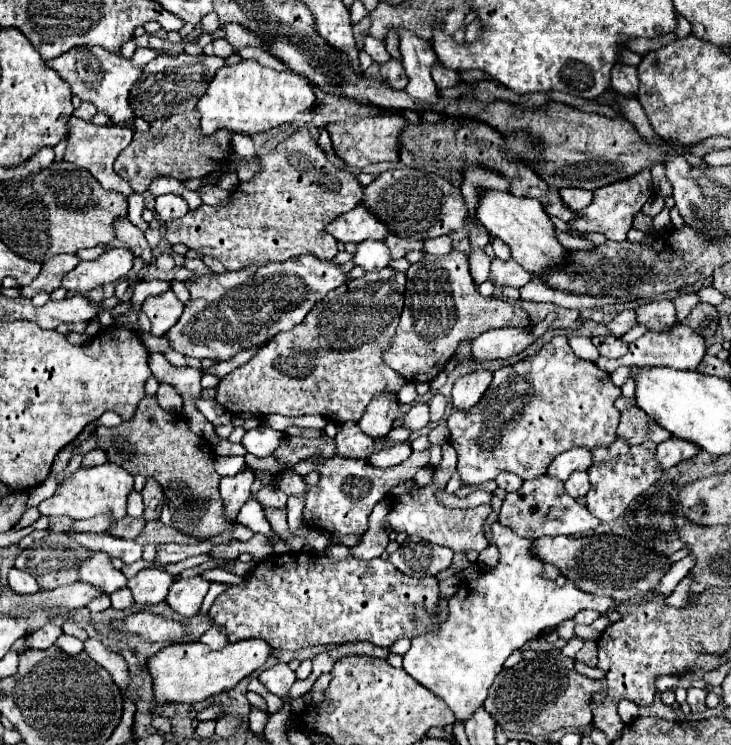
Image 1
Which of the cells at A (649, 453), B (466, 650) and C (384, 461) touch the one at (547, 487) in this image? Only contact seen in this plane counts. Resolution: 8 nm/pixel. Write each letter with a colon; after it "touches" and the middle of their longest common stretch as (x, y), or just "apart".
A: touches (593, 514)
B: touches (514, 531)
C: apart

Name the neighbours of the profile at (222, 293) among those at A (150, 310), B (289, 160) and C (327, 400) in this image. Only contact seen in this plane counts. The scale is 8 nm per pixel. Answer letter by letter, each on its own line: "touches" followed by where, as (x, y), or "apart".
A: touches (176, 321)
B: touches (281, 261)
C: touches (305, 317)

